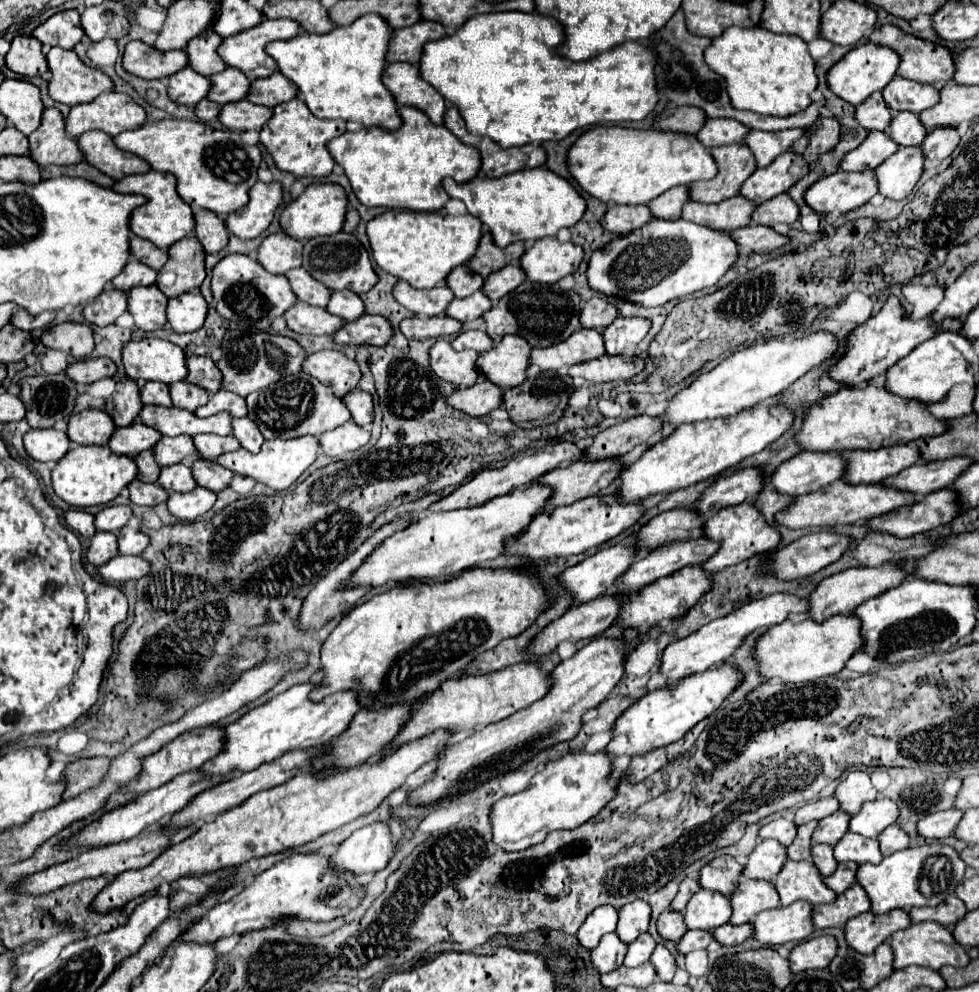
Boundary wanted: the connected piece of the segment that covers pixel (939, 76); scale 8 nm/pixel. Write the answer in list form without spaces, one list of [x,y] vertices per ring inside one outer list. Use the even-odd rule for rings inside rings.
[[[891,24],[889,26],[881,26],[869,36],[869,40],[875,42],[875,44],[883,44],[883,46],[895,48],[899,52],[901,64],[899,64],[897,74],[903,76],[903,78],[937,84],[937,82],[949,82],[953,78],[953,74],[955,74],[955,56],[953,56],[953,52],[949,48],[945,48],[941,44],[935,44],[935,42],[921,40],[921,38],[917,38],[913,34],[907,34],[899,26],[891,26]]]

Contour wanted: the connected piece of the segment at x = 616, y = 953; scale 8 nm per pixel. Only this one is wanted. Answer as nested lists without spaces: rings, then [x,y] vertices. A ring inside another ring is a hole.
[[[611,932],[601,938],[599,946],[591,950],[591,962],[599,972],[611,972],[611,968],[619,966],[627,954],[629,944],[623,942],[617,932]]]

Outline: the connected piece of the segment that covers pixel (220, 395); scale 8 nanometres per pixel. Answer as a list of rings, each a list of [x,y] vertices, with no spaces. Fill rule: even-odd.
[[[219,390],[217,394],[211,396],[211,400],[209,400],[205,406],[197,408],[195,414],[197,414],[199,418],[209,418],[209,416],[213,416],[213,414],[217,414],[217,412],[223,412],[223,410],[227,410],[227,412],[231,412],[233,416],[241,418],[241,416],[247,416],[247,402],[245,402],[243,396],[239,396],[239,394],[235,394],[235,392]]]

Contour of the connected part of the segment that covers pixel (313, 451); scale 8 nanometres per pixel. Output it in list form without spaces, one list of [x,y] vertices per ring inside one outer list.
[[[307,434],[307,436],[291,438],[291,440],[281,440],[281,438],[265,440],[265,444],[261,446],[261,450],[257,454],[251,454],[249,450],[239,448],[235,452],[227,452],[227,454],[219,456],[217,462],[221,466],[233,470],[235,474],[251,476],[257,482],[271,486],[273,490],[287,490],[317,460],[317,452],[319,452],[319,440],[315,436]]]

